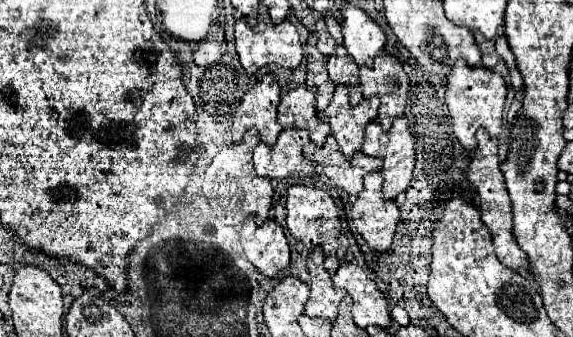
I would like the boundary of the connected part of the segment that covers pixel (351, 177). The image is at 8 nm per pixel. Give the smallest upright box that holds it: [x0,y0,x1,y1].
[304,134,382,194]

